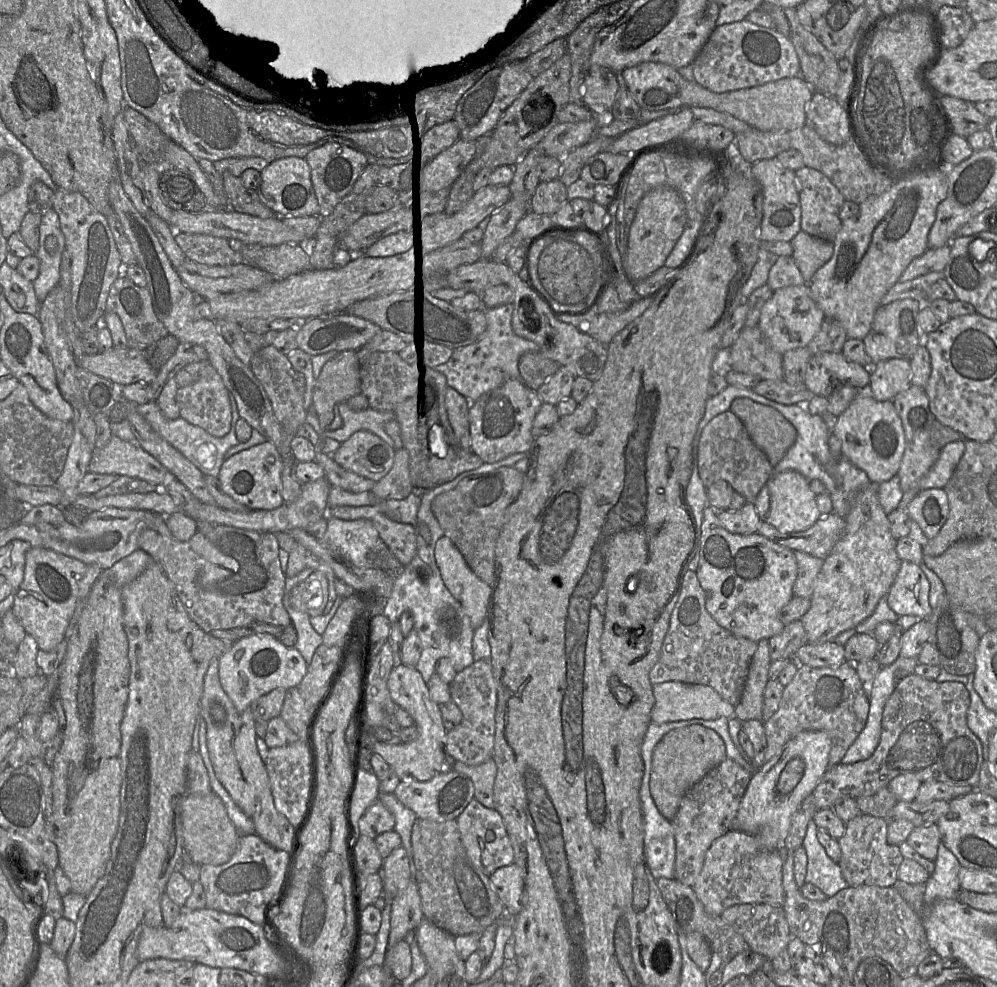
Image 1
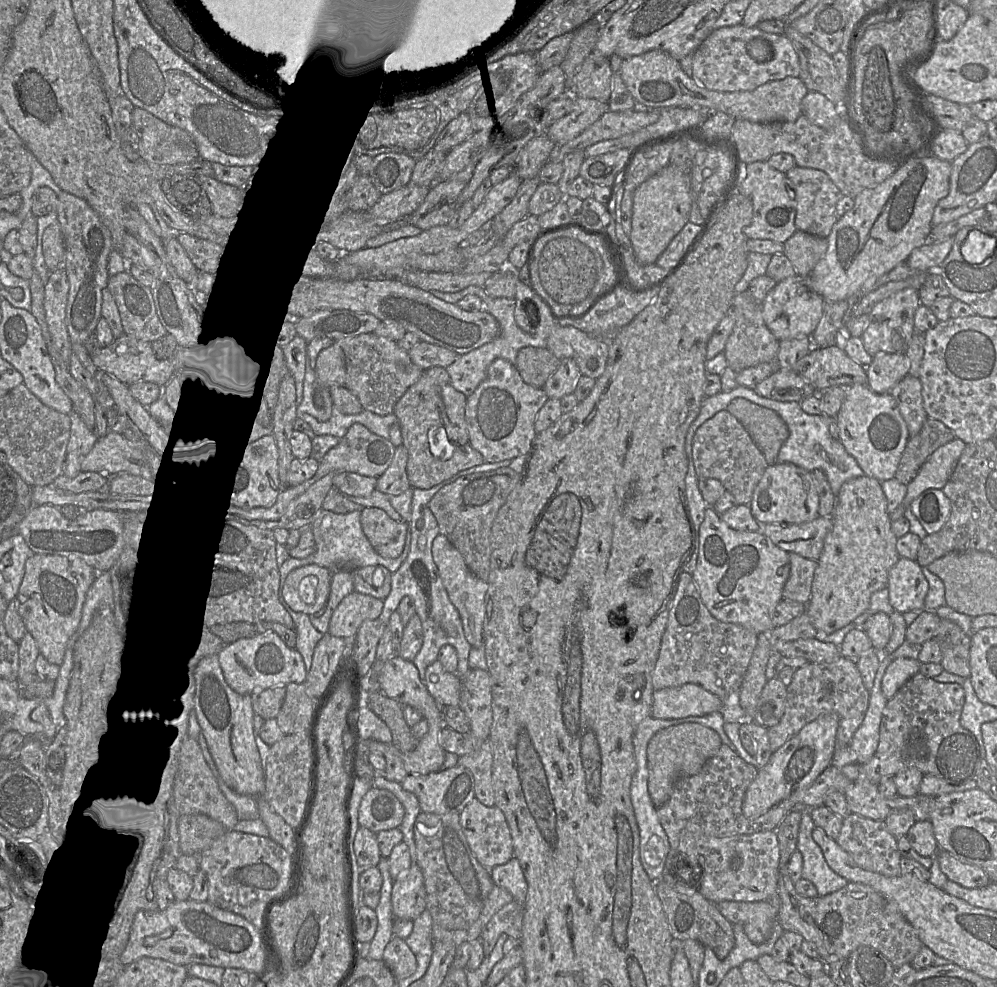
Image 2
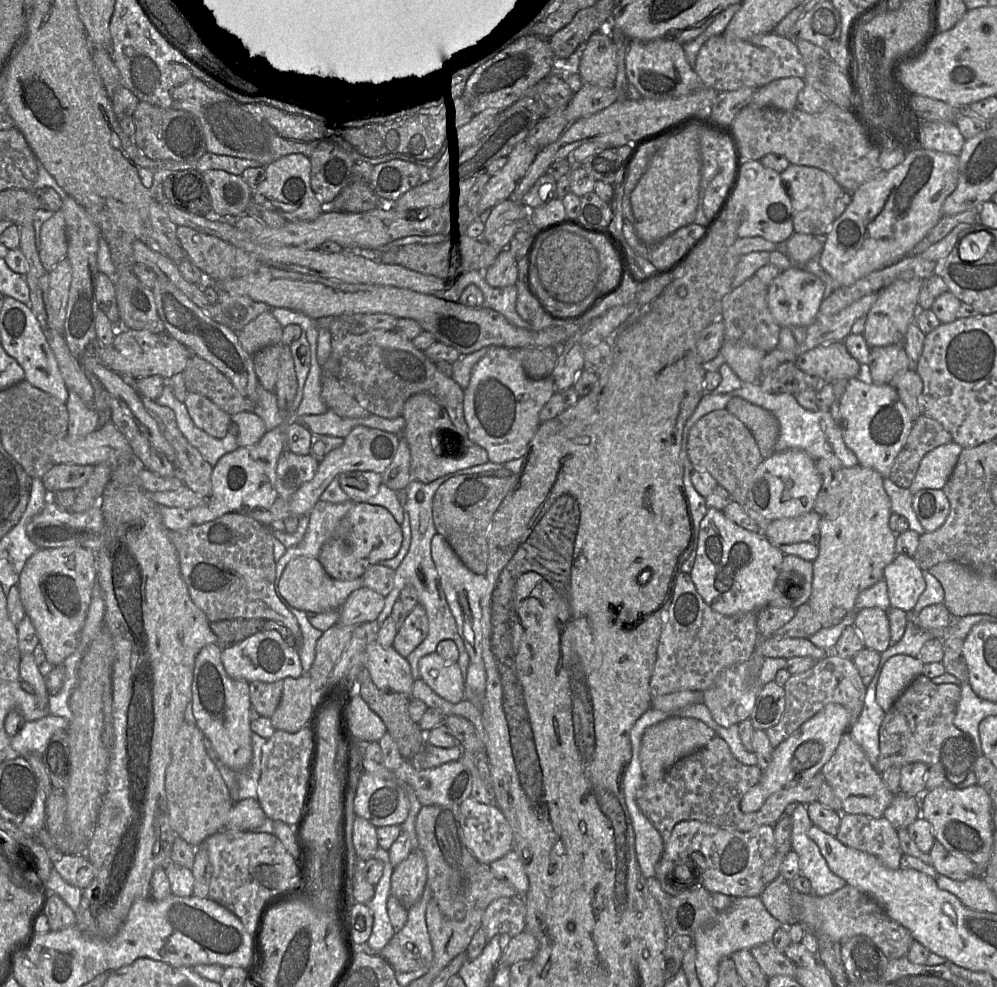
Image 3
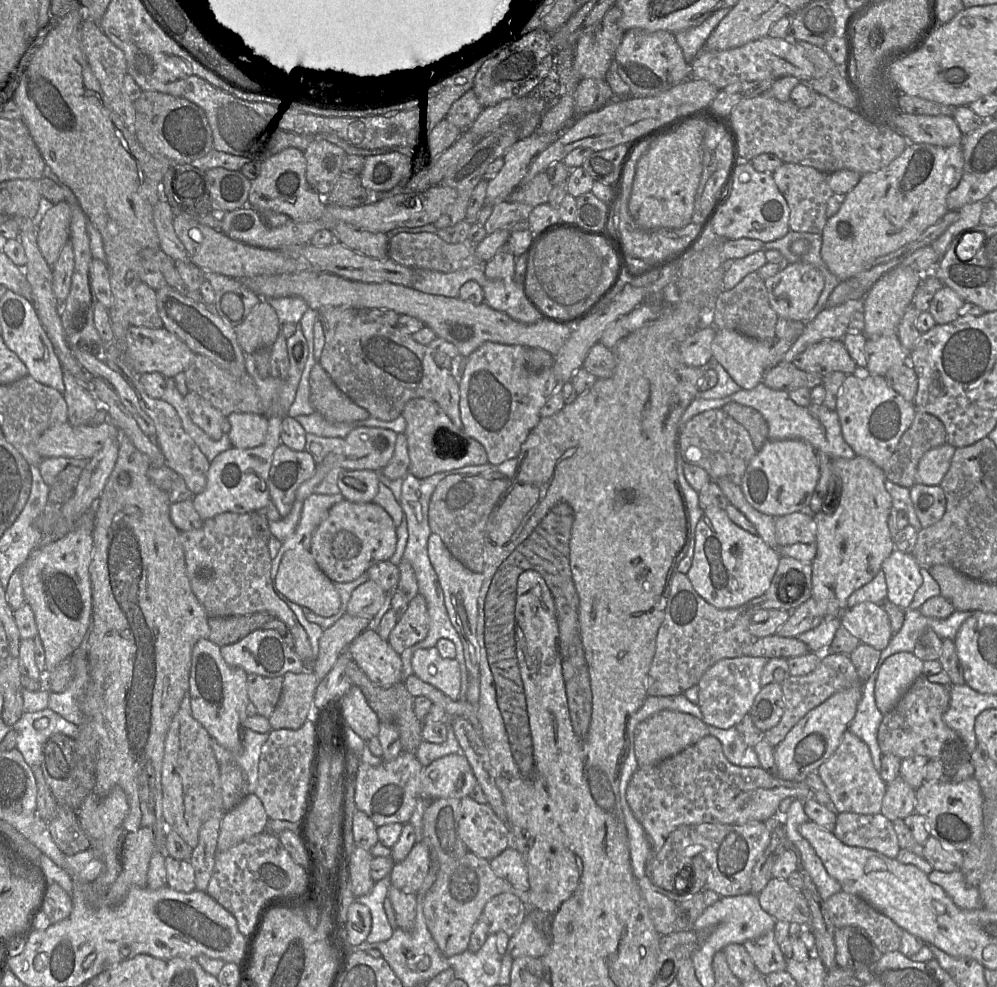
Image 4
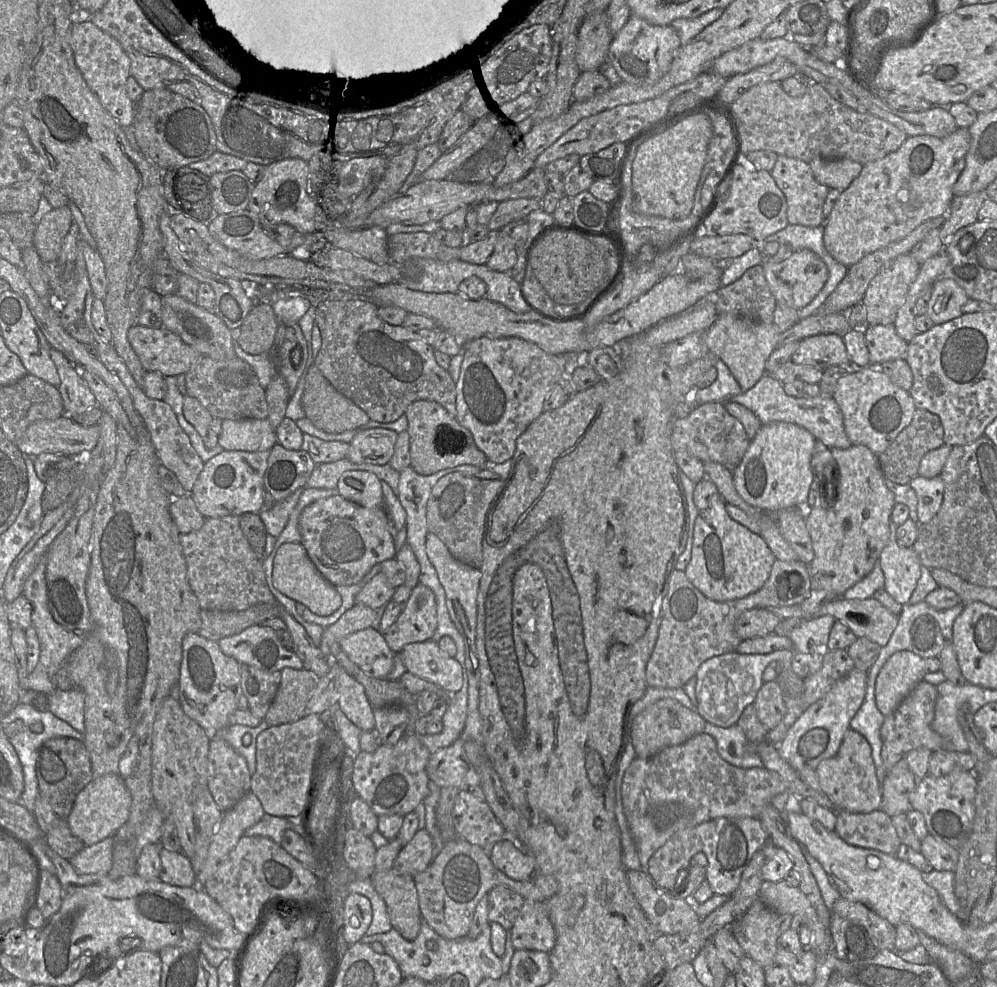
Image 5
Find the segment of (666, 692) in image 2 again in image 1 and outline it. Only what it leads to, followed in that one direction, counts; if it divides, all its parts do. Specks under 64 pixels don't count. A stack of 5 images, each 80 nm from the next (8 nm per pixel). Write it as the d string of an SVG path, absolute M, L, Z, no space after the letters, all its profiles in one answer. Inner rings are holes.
M670 681L653 685L653 693L655 697L655 705L651 714L651 722L653 723L735 717L735 706L725 701L712 687L707 685Z

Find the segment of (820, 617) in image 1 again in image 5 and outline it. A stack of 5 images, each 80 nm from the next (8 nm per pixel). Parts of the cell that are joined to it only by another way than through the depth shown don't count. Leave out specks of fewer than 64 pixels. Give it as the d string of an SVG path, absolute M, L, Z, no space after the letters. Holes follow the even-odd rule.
M852 444L847 449L830 448L830 452L832 453L832 457L836 462L835 465L833 465L834 470L836 472L836 478L834 478L834 480L832 480L832 482L829 483L828 492L824 493L829 495L827 499L823 500L827 500L827 507L814 507L811 509L806 509L805 511L806 525L811 537L814 551L814 558L808 566L810 573L811 590L823 590L835 595L836 597L843 597L843 595L848 589L850 589L856 583L861 581L872 571L872 569L875 566L875 563L880 558L881 552L889 540L889 520L896 502L894 499L894 494L887 488L885 484L886 478L884 477L884 474L878 462L877 455L875 455L869 448L867 448L864 445Z

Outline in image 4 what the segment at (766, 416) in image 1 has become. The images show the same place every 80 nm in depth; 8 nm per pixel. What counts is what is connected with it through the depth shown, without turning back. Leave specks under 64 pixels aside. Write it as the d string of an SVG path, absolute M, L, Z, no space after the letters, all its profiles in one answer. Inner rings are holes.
M730 402L722 410L748 431L756 450L759 451L770 440L768 424L756 409Z

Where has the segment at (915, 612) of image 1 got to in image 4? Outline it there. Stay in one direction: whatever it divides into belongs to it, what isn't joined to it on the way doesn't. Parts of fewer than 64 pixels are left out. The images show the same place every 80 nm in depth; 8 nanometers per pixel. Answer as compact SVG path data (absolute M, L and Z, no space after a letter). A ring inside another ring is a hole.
M897 549L882 564L887 598L903 610L910 609L914 595L923 582L920 569L912 554Z

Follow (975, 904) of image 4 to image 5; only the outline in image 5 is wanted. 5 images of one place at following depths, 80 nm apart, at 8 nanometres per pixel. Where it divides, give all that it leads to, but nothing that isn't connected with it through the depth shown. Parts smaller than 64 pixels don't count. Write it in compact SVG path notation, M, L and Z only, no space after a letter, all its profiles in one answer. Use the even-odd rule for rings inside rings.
M938 871L922 873L923 880L933 887L939 894L940 899L951 913L961 921L966 922L970 916L969 910L964 910L954 891L955 874L954 871Z

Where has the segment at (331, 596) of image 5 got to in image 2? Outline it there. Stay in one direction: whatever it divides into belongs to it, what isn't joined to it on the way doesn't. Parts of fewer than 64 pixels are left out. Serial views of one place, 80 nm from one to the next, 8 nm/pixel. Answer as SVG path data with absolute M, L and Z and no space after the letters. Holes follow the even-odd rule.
M309 564L292 570L286 577L283 597L295 612L314 615L327 603L332 571Z

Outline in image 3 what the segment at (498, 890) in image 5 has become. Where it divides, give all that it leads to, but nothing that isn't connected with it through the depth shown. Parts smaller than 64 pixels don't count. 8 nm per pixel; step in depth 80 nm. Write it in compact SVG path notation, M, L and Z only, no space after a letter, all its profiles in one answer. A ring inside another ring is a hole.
M519 896L501 897L486 908L482 926L487 942L503 933L511 937L523 932L526 927L526 906Z

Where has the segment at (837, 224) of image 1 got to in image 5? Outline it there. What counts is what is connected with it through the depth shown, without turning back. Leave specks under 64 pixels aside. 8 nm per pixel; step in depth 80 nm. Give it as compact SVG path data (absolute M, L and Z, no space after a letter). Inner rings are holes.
M778 155L770 173L786 198L789 224L816 227L825 223L823 205L830 188L816 181L809 163L797 158Z

